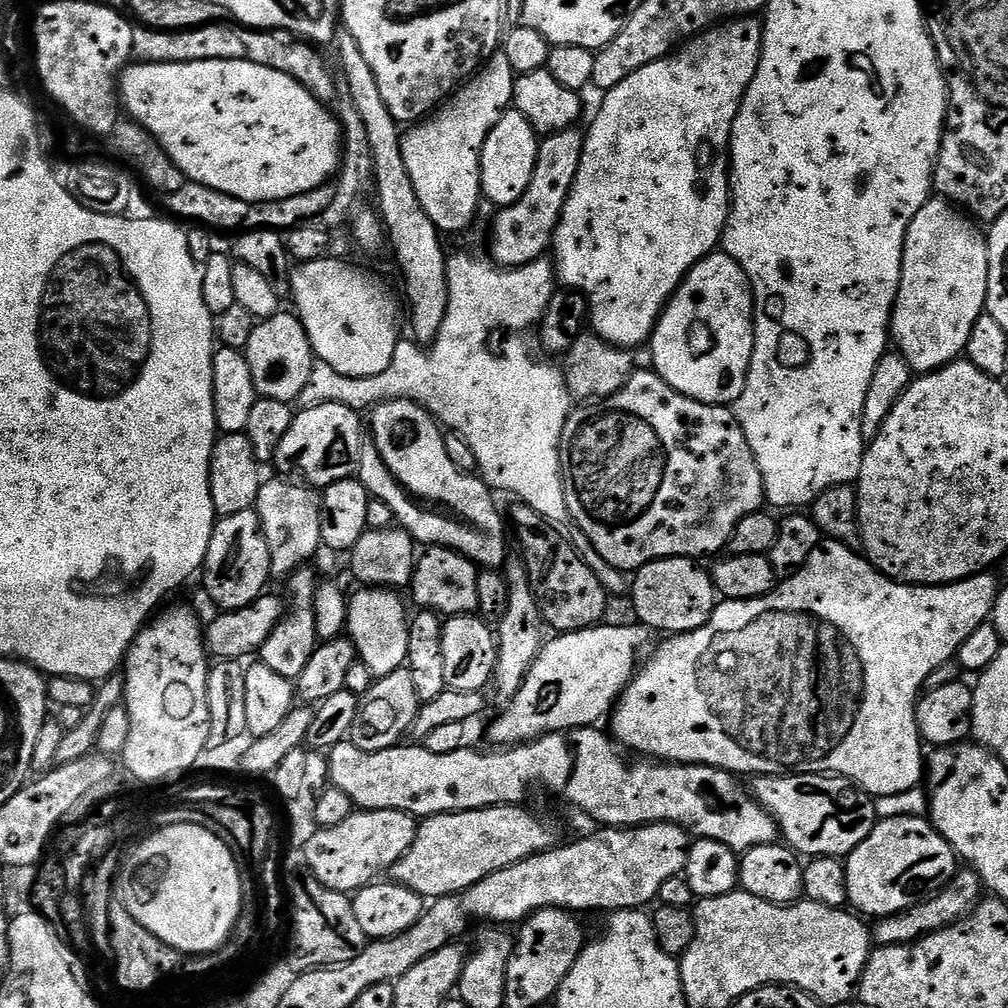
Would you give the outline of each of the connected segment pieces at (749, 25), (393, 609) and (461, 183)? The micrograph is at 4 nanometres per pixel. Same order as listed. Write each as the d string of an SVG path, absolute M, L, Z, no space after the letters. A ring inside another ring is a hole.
M755 15L738 16L721 22L693 36L683 45L682 50L673 51L660 60L642 66L642 70L634 70L630 78L618 82L608 92L603 93L604 101L592 120L592 125L584 132L582 158L578 162L578 174L574 178L574 186L566 198L566 206L560 215L556 233L552 235L551 255L554 257L554 267L561 285L577 288L584 292L588 299L588 312L592 315L591 331L606 342L616 344L620 348L636 350L639 344L649 343L656 321L664 310L665 304L675 294L678 285L684 281L684 275L696 265L703 256L709 256L717 251L724 235L724 227L728 221L730 207L730 145L732 142L732 127L734 118L740 109L742 98L754 82L754 74L760 61L760 47L764 30L761 21Z
M364 586L361 592L351 593L348 601L347 635L356 647L359 663L370 666L373 677L394 674L408 663L408 625L410 612L400 601L401 593L390 588Z
M503 50L497 51L484 61L482 67L471 78L464 81L439 108L411 125L401 135L402 158L406 158L406 170L410 170L410 182L414 182L414 194L418 194L418 202L422 202L422 210L430 214L430 222L434 222L441 233L460 232L472 224L476 211L482 205L480 190L480 155L482 146L490 134L490 130L502 118L502 114L513 107L514 86L517 72L510 66Z

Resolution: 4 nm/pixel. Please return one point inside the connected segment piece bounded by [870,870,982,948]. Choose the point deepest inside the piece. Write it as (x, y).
(954, 902)

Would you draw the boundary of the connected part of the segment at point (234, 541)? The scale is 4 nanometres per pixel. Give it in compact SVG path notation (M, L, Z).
M255 510L242 514L221 516L212 532L208 553L204 559L202 577L208 596L217 604L217 609L231 610L250 606L259 596L265 595L264 588L272 576L270 550L266 546L264 531Z

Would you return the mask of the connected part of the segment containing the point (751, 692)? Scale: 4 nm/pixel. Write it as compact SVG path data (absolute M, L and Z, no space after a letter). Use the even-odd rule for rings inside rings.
M835 542L821 543L820 547L810 554L808 564L800 572L787 577L775 590L756 600L724 600L717 603L716 609L708 622L693 632L678 632L669 635L639 665L638 671L618 697L618 703L611 713L613 737L625 749L633 748L633 753L655 758L660 762L678 764L703 764L722 772L741 774L745 772L751 778L761 776L805 776L811 772L817 774L835 774L844 776L853 784L859 784L869 796L900 796L911 788L921 787L926 776L926 751L920 739L916 721L916 702L922 695L926 678L938 666L953 659L959 653L962 642L978 630L978 626L989 623L992 607L996 605L998 583L987 571L967 576L955 584L939 586L913 586L903 582L889 580L883 572L876 571L863 555L857 554L845 544ZM728 728L736 728L736 740L728 733Z

